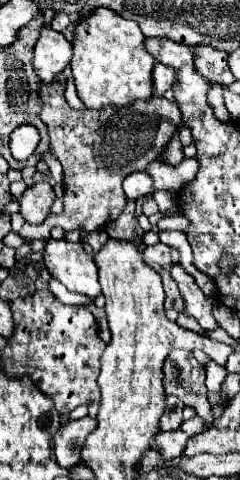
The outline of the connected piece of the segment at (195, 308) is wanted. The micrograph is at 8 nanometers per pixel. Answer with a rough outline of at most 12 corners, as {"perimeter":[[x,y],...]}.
{"perimeter":[[179,264],[171,274],[185,304],[205,332],[217,330],[213,304]]}

